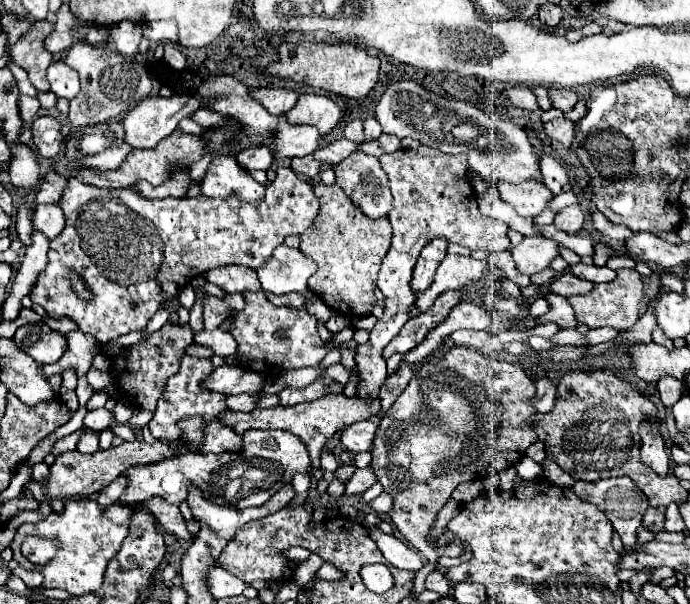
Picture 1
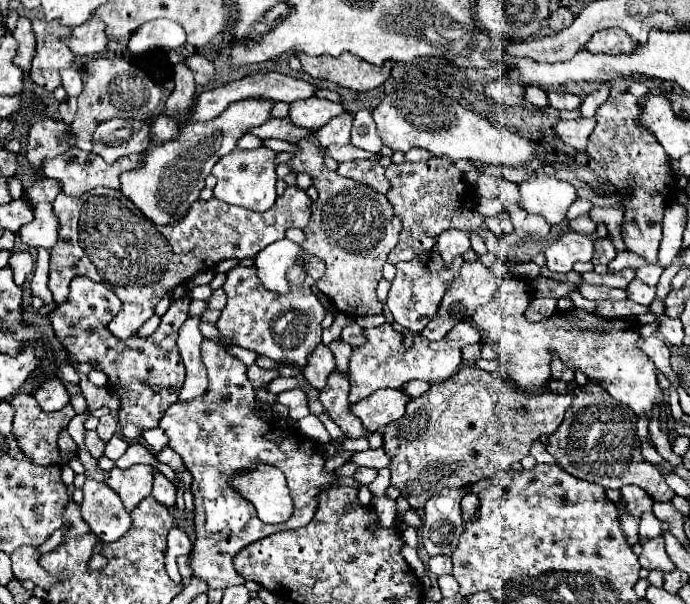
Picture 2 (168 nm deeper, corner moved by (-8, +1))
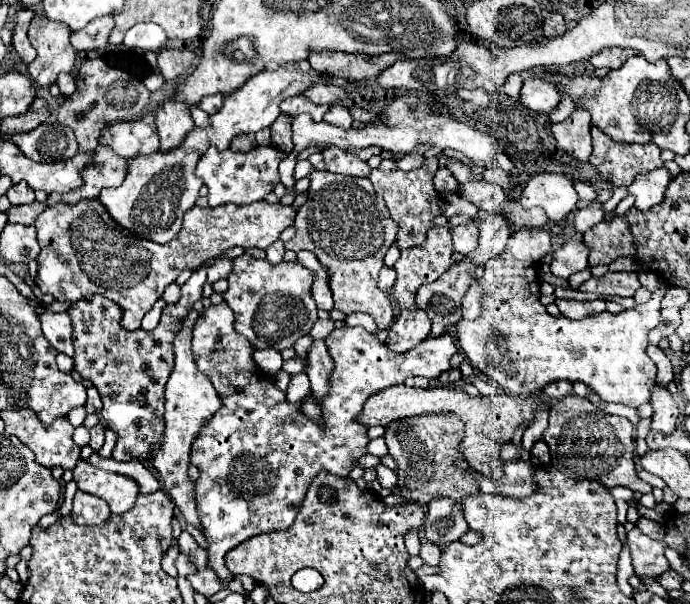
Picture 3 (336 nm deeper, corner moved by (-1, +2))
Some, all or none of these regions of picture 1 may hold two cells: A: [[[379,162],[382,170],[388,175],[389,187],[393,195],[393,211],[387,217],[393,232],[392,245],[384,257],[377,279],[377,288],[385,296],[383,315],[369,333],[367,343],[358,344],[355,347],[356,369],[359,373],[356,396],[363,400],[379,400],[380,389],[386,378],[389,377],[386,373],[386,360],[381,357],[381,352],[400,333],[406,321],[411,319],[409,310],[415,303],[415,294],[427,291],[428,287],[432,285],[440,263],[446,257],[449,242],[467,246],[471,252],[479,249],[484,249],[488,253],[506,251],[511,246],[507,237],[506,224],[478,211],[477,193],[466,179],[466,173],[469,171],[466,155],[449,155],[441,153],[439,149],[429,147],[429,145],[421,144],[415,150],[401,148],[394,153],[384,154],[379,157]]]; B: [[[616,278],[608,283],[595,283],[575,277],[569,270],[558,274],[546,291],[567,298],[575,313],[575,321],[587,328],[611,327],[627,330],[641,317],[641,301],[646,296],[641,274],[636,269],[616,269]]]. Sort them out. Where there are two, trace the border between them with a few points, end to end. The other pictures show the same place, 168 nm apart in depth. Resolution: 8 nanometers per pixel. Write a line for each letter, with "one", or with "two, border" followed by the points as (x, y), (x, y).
A: two, border (448, 242), (442, 237), (435, 237), (419, 252), (409, 281), (410, 290), (414, 294)
B: two, border (593, 284), (589, 290), (572, 294), (567, 298)

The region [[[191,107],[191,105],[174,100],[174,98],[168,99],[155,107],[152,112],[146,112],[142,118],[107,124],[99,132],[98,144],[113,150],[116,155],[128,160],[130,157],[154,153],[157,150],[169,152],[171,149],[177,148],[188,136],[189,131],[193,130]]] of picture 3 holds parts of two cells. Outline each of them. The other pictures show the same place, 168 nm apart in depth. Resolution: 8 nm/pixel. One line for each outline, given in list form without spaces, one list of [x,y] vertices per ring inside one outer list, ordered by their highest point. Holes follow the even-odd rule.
[[[168,99],[153,109],[157,133],[160,139],[160,152],[177,148],[189,131],[193,130],[191,105]]]
[[[146,112],[142,118],[107,124],[101,129],[98,144],[113,150],[121,158],[150,154],[160,150],[153,112]]]

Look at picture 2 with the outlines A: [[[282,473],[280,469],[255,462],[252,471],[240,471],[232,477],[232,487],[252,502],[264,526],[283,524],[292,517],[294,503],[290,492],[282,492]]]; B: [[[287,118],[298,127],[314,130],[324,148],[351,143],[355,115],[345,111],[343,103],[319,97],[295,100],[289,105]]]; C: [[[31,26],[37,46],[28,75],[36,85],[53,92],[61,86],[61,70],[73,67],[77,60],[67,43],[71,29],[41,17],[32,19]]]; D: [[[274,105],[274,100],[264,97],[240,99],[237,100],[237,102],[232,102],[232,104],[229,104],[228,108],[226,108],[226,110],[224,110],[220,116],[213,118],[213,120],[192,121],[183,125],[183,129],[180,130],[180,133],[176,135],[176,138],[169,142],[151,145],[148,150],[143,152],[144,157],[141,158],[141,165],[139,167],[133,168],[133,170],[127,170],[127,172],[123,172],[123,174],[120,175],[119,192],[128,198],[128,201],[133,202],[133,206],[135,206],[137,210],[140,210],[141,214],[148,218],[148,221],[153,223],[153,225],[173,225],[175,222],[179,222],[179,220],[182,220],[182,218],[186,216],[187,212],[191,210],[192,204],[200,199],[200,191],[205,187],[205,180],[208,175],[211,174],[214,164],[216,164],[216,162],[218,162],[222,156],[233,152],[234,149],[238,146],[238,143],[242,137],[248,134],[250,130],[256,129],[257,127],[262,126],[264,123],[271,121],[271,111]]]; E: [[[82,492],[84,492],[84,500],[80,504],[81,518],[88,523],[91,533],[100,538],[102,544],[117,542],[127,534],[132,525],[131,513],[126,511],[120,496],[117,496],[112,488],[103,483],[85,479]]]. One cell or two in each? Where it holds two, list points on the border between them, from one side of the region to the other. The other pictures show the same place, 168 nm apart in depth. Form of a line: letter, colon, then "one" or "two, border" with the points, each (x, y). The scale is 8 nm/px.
A: one
B: two, border (344, 111), (336, 114), (315, 131)
C: one
D: one
E: one

